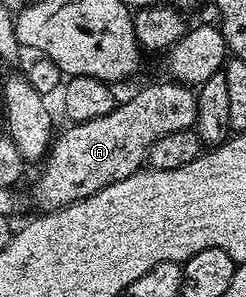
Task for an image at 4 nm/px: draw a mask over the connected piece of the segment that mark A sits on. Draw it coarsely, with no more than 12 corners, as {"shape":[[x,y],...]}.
{"shape":[[141,87],[109,116],[64,125],[31,190],[52,214],[144,169],[192,129],[196,91]]}

